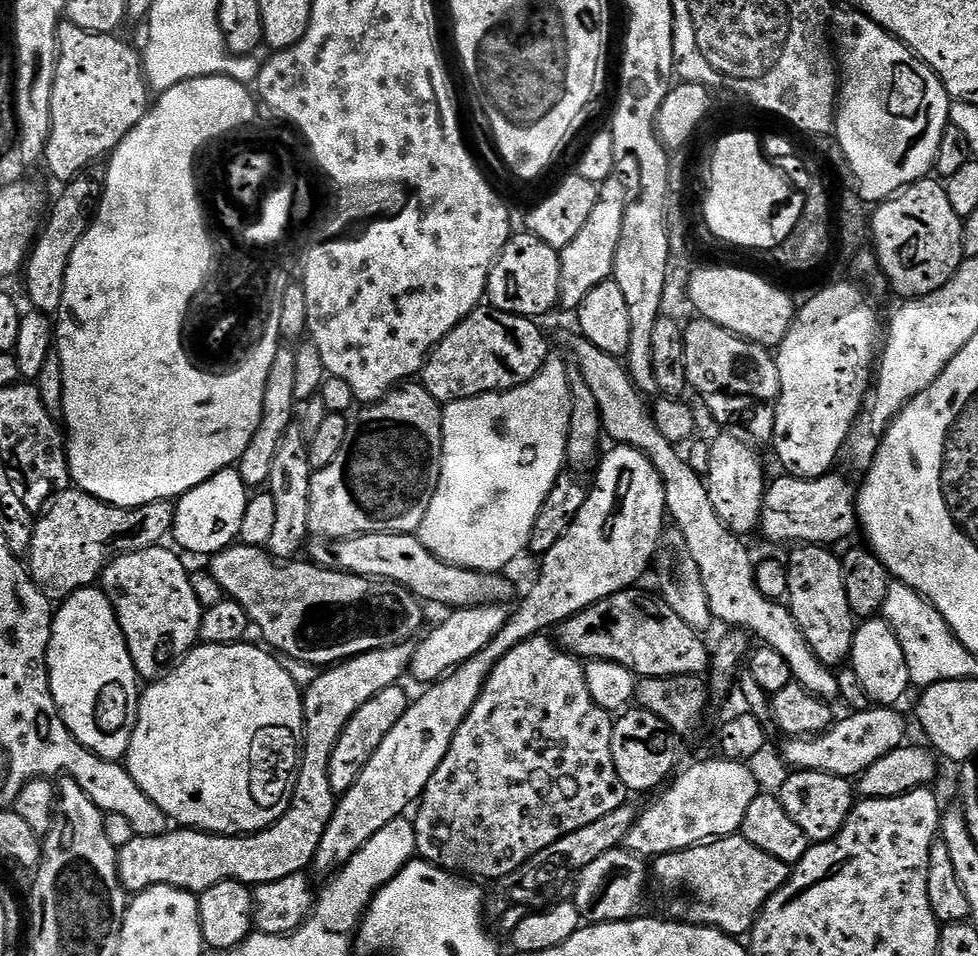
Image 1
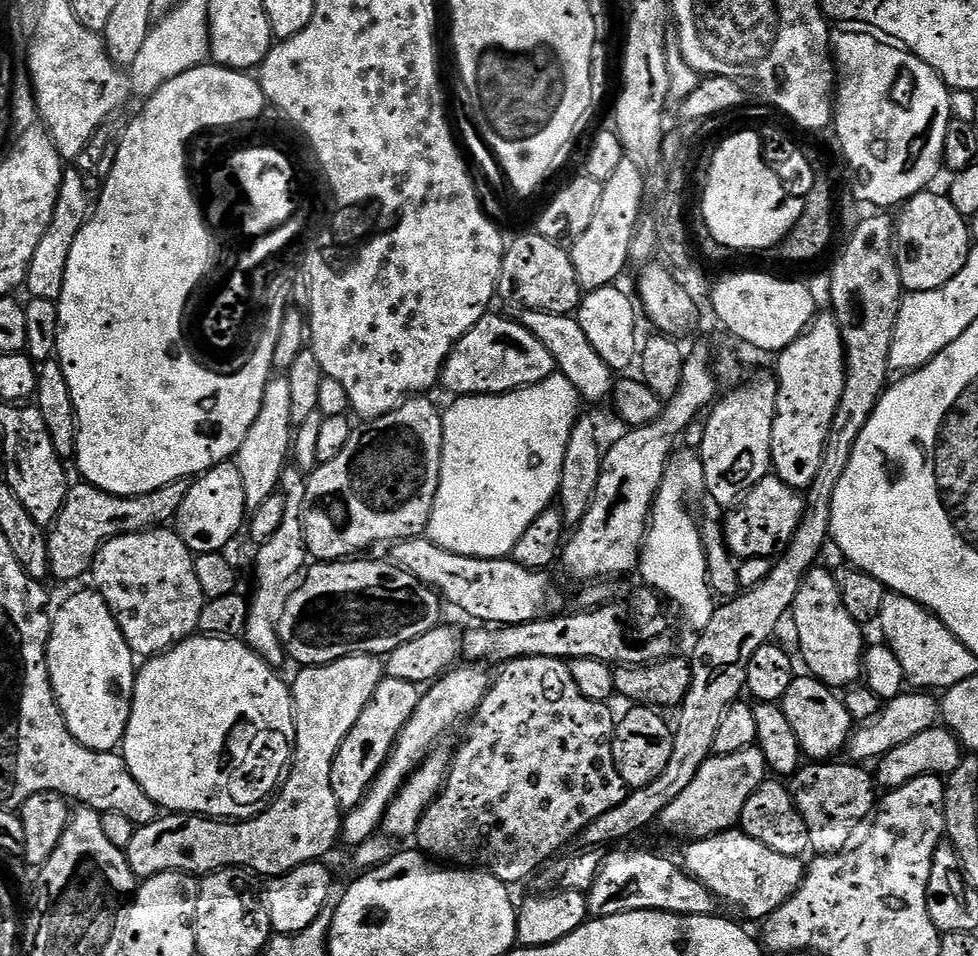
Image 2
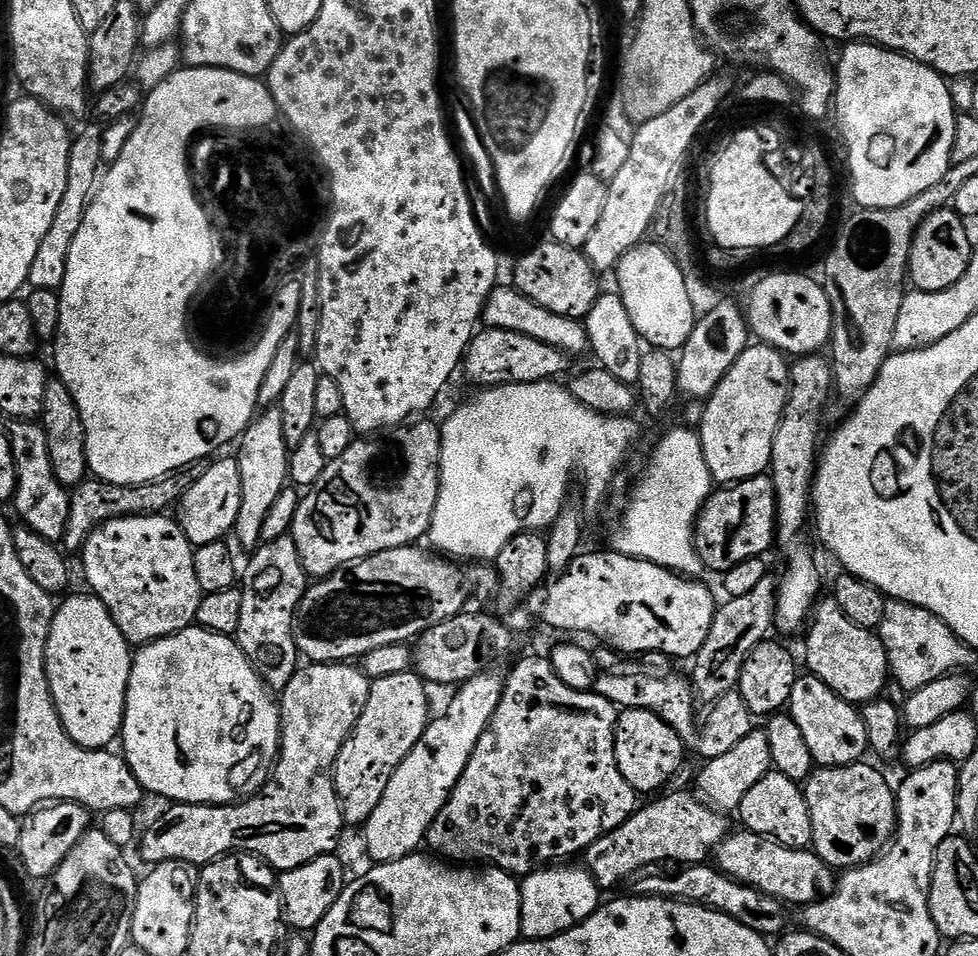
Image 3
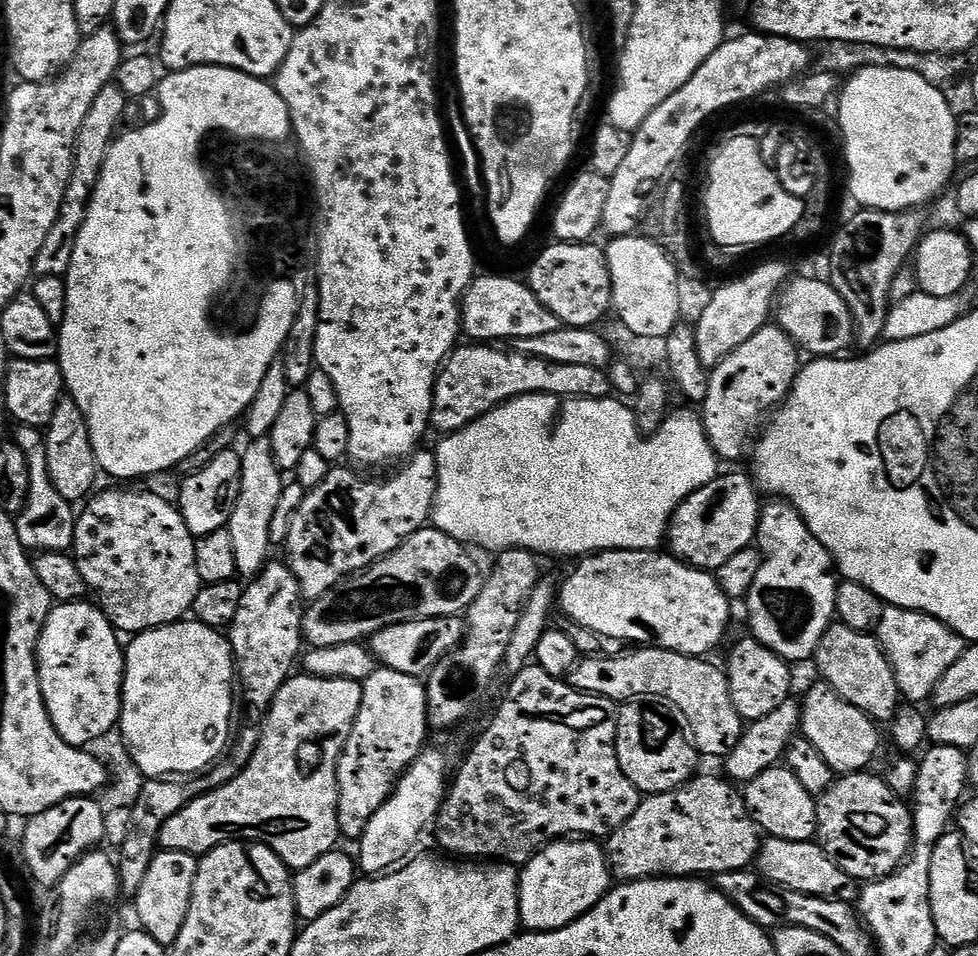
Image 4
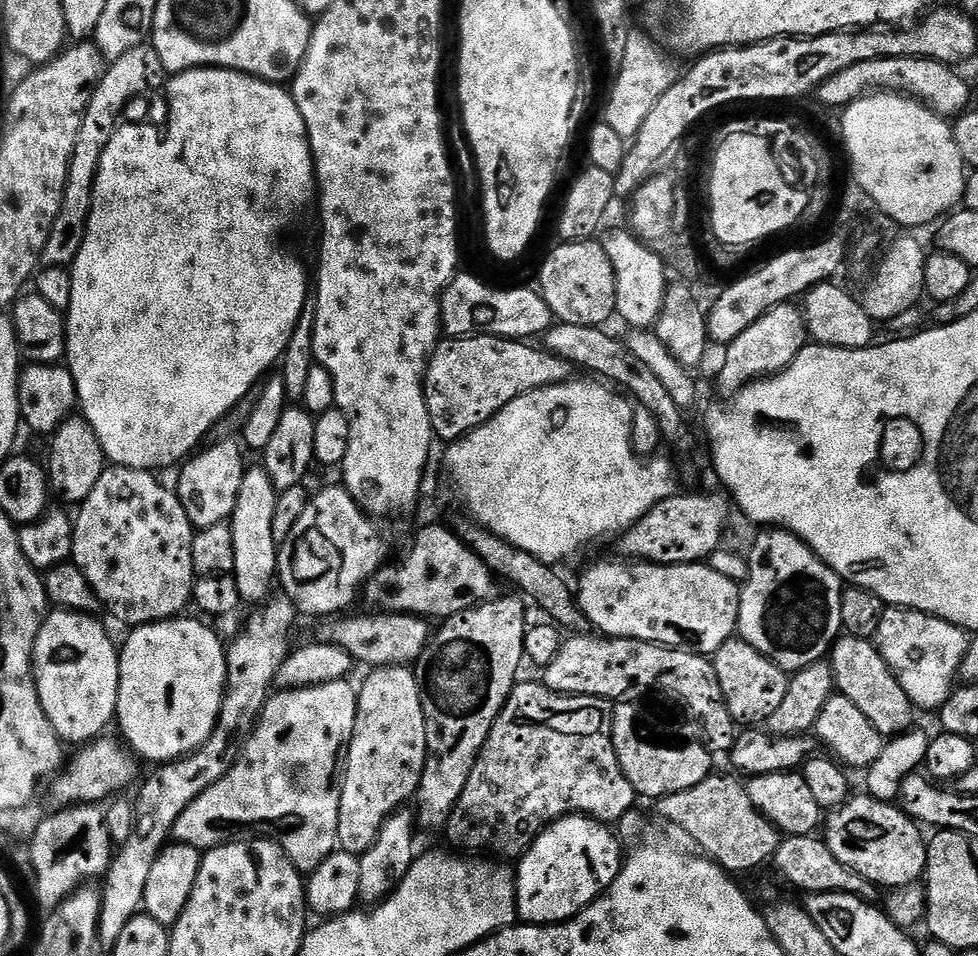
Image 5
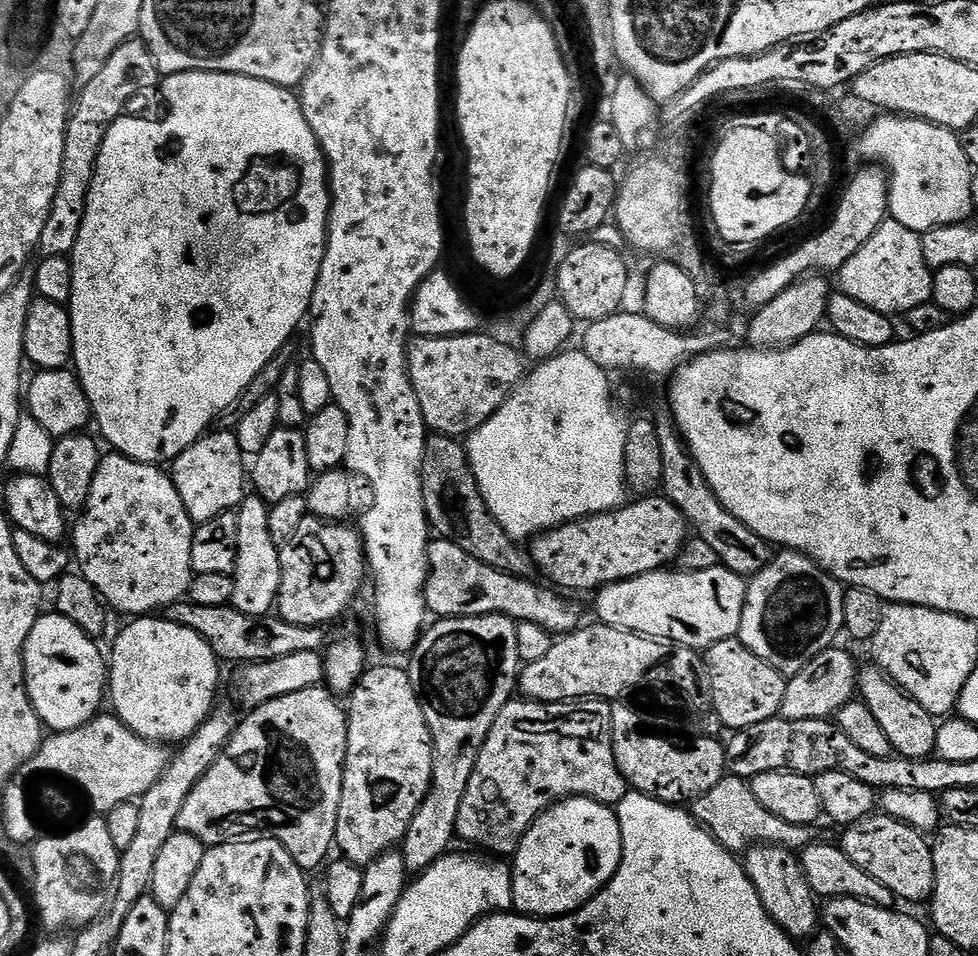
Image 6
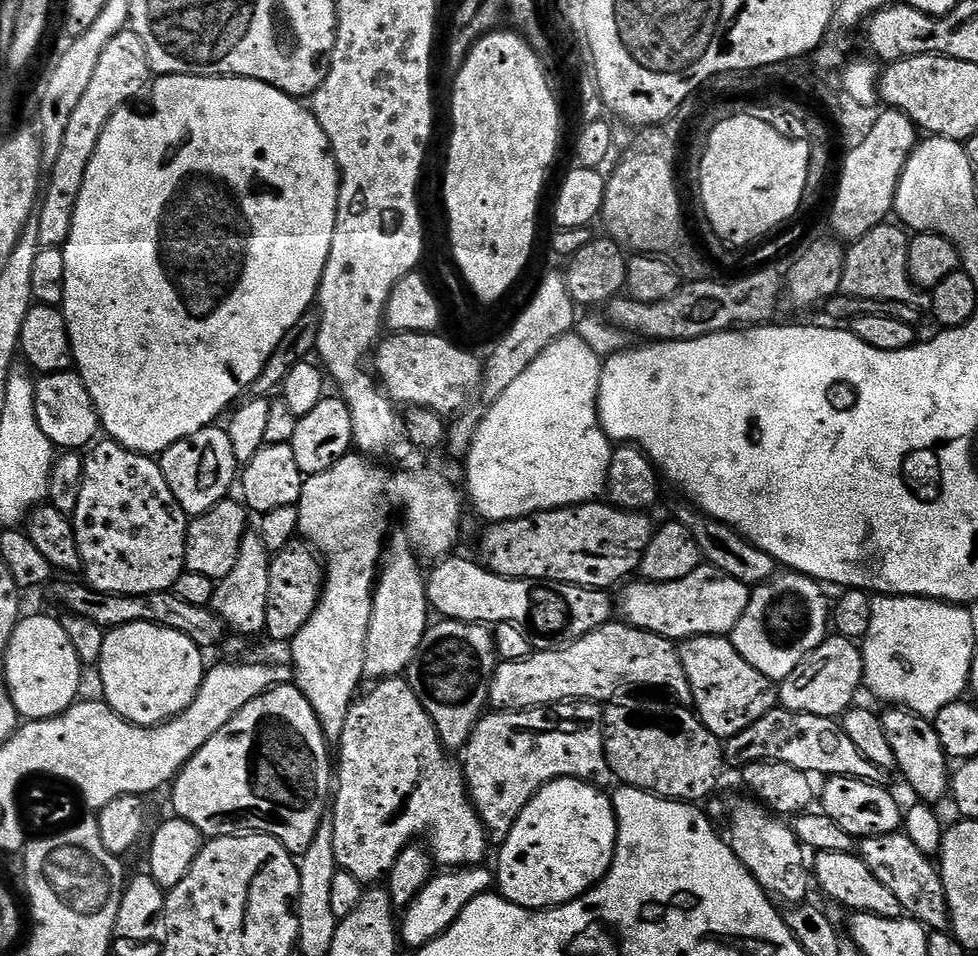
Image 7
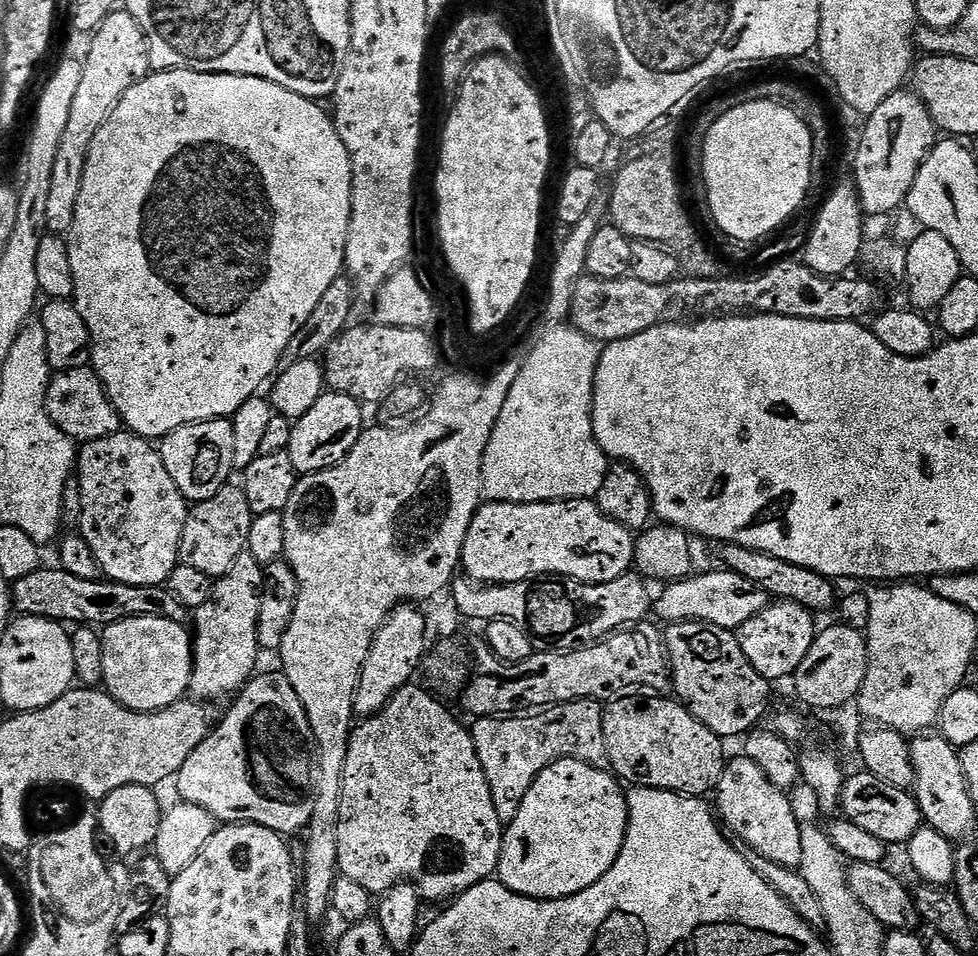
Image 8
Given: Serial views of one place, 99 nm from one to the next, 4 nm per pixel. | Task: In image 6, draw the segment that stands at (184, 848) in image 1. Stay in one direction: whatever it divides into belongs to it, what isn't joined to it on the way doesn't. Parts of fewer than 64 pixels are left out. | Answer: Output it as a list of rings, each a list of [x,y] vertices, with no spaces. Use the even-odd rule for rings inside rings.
[[[317,686],[306,690],[298,690],[298,694],[286,694],[286,698],[274,698],[274,702],[266,702],[262,706],[251,709],[247,713],[248,717],[245,720],[243,717],[237,723],[235,734],[228,739],[228,744],[220,753],[220,757],[214,762],[214,766],[210,766],[210,770],[206,770],[206,774],[197,782],[194,790],[190,790],[190,798],[186,798],[186,802],[176,819],[177,829],[198,838],[205,846],[223,844],[229,839],[230,834],[267,834],[288,851],[290,858],[294,858],[294,862],[298,862],[298,866],[306,874],[312,874],[312,871],[320,863],[323,865],[333,855],[331,852],[334,852],[336,827],[338,826],[338,806],[342,802],[344,759],[348,749],[348,713],[345,705],[343,703],[339,704],[335,699],[339,700],[327,687]]]

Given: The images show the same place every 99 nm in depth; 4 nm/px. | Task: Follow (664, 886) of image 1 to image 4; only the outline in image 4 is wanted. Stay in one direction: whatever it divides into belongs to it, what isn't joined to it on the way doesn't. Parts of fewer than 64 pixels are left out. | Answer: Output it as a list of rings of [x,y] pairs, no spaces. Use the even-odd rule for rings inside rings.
[[[765,839],[760,846],[760,855],[756,858],[755,867],[764,879],[802,894],[810,894],[827,900],[841,900],[852,904],[860,895],[861,885],[840,869],[830,857],[820,849],[819,843],[790,842],[789,840]]]

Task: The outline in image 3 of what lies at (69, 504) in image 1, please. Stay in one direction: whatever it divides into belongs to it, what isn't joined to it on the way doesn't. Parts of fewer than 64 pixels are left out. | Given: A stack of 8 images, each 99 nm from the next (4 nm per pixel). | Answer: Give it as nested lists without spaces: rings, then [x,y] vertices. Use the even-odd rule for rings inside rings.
[[[203,463],[189,464],[187,468],[179,472],[171,472],[162,478],[154,478],[154,482],[134,486],[107,484],[105,480],[95,478],[85,480],[70,492],[72,497],[70,522],[66,522],[66,534],[62,541],[63,551],[68,554],[79,553],[83,549],[88,535],[108,520],[127,516],[158,516],[175,509],[186,494],[186,490],[190,490],[190,486],[194,486],[194,482],[198,482],[198,478],[204,473],[204,470]]]

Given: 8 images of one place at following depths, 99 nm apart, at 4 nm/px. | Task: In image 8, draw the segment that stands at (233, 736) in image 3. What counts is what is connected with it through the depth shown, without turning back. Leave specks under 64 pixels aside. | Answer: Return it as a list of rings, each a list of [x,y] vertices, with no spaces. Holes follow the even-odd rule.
[[[153,616],[126,618],[107,625],[100,641],[103,687],[130,711],[161,712],[185,699],[192,687],[194,659],[194,640],[185,625]]]

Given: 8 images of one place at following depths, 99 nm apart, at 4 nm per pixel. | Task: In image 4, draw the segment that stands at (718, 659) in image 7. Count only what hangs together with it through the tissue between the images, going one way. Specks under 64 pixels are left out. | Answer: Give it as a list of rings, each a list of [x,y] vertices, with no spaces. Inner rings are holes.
[[[755,638],[740,640],[732,648],[728,656],[726,671],[730,682],[730,698],[734,698],[734,710],[745,722],[758,718],[766,718],[766,714],[774,714],[782,702],[792,695],[792,672],[789,661],[784,660],[774,650],[762,646]]]

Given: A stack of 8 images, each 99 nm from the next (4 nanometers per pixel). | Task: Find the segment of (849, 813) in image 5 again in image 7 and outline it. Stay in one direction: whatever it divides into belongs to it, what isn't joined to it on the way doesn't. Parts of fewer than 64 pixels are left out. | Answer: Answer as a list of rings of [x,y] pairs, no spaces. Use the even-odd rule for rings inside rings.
[[[903,831],[865,836],[859,841],[858,854],[870,866],[870,870],[884,886],[894,890],[902,902],[905,913],[911,919],[919,920],[933,932],[947,932],[952,923],[946,900],[946,886],[940,877],[940,869],[933,857],[918,848]]]

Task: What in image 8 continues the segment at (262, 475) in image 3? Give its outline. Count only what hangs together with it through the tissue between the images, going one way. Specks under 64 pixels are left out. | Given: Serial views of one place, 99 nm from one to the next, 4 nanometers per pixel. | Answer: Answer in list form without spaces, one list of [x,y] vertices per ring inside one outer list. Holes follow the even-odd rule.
[[[246,551],[234,562],[230,574],[213,583],[210,598],[206,598],[204,605],[195,609],[191,691],[197,697],[212,701],[228,692],[239,693],[257,671],[256,659],[262,656],[258,642],[258,610],[262,606],[265,579],[265,565]]]

